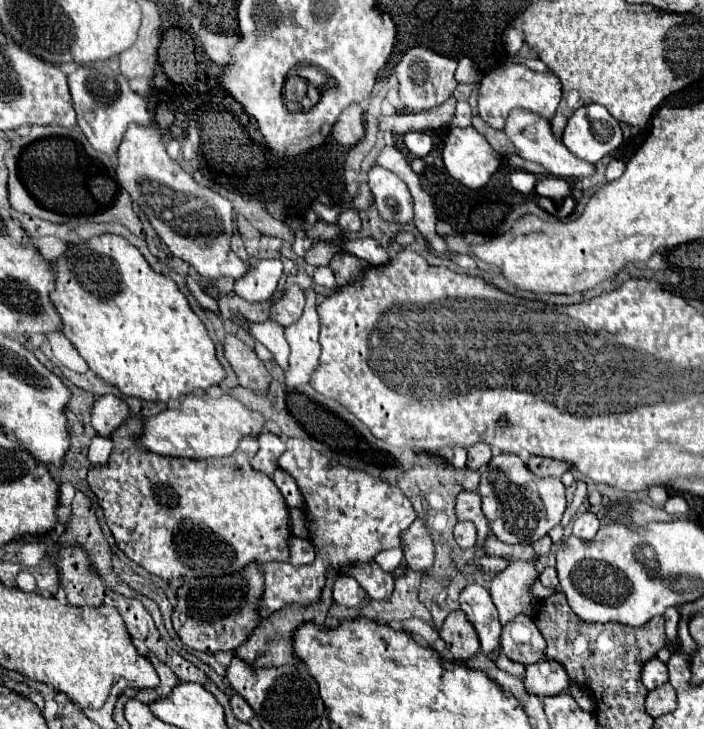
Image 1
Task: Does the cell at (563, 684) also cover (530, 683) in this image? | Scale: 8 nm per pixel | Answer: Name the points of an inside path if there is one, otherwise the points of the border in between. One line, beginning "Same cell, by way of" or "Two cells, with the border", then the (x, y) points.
Same cell, by way of (552, 686)

